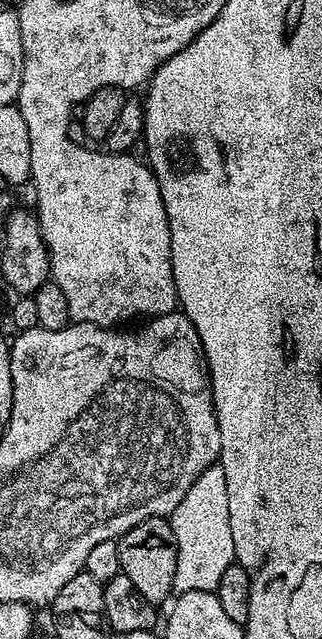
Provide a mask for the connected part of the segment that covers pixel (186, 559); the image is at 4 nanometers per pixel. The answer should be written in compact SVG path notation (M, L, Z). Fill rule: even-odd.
M221 463L213 464L192 482L188 494L180 498L180 506L169 517L172 534L176 534L176 578L174 592L192 590L212 592L217 589L220 574L235 563L232 546L232 526L228 522L228 482Z

